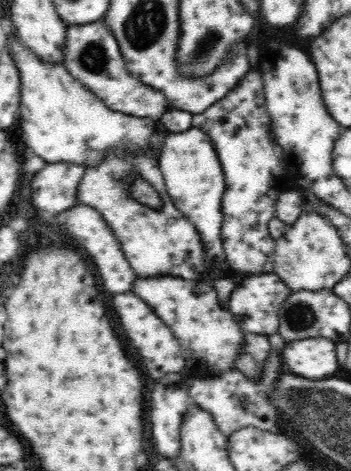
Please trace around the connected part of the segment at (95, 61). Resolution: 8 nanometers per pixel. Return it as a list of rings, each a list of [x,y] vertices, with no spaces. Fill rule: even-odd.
[[[102,20],[67,26],[62,56],[64,56],[63,64],[66,65],[66,70],[79,79],[80,83],[97,95],[111,110],[157,121],[169,110],[164,92],[142,83],[126,70],[118,42]]]

